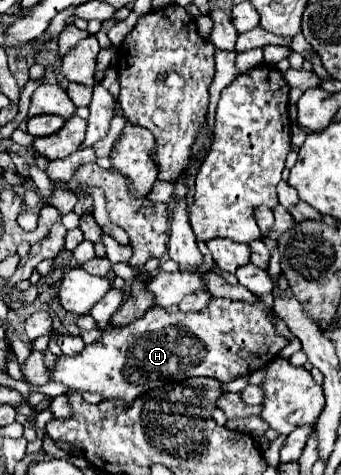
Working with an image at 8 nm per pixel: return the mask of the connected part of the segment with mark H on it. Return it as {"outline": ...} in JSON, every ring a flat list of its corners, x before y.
{"outline":[[212,298,210,308,204,308,202,312,180,312,176,306,172,308,152,306,140,320,118,330,108,328,98,342,88,344,80,354,58,356,56,366,48,370,50,380,62,382,64,386,76,392,88,390,102,394,102,398,106,400,124,400,124,402,132,402,142,392,150,390,152,384,174,382,178,372,186,372,186,378,206,376,218,382,232,382,240,376,248,376,258,368,264,368,290,342,290,338,276,334,276,326,270,314,272,310,262,302,228,300,228,298]]}

